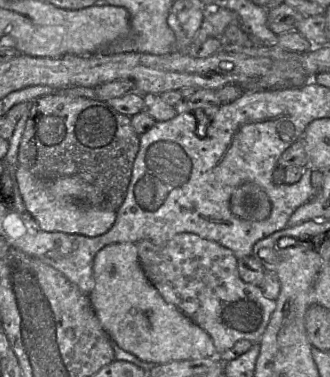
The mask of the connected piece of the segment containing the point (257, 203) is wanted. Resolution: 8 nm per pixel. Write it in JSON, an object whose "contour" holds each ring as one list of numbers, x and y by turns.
{"contour":[[253,182,239,185,230,198,231,212,244,220,262,221,271,212,271,203,266,192]]}

